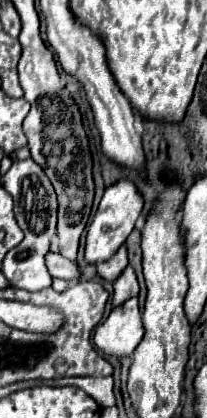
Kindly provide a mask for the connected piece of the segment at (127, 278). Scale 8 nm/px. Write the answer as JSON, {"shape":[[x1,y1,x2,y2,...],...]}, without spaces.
{"shape":[[128,266,114,282,114,294,112,294,112,304,120,306,124,300,138,296,138,280,136,274,132,270,132,266]]}

